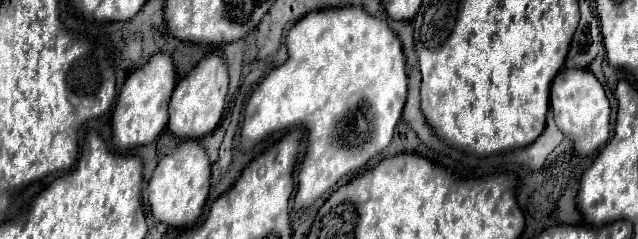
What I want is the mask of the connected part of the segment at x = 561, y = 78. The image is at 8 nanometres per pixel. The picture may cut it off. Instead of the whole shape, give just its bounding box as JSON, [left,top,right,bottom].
[550,70,610,154]

